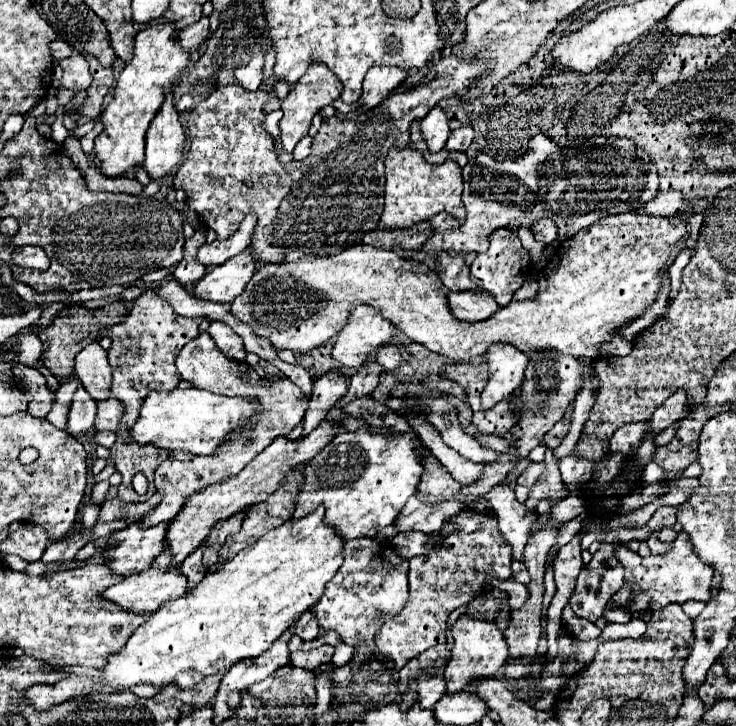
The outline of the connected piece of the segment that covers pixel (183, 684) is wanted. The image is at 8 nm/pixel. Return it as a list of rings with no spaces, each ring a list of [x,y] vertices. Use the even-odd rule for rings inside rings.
[[[183,672],[183,674],[179,674],[177,686],[179,686],[179,688],[193,688],[193,686],[199,684],[201,680],[203,680],[203,676],[199,676],[197,672]]]

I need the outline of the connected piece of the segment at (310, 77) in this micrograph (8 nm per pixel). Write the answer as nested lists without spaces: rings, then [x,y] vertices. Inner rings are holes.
[[[313,60],[307,68],[307,72],[299,78],[299,82],[293,86],[293,90],[289,92],[289,96],[283,100],[281,110],[283,110],[283,118],[279,122],[279,130],[281,130],[281,142],[283,142],[283,150],[285,152],[293,152],[295,144],[309,132],[311,126],[311,118],[327,104],[331,104],[335,98],[341,96],[341,82],[333,76],[333,72],[319,60]]]

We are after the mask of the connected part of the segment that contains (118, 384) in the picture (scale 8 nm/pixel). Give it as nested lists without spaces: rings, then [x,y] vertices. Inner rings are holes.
[[[145,290],[135,302],[121,324],[109,330],[113,346],[109,350],[109,364],[113,368],[111,392],[123,402],[125,414],[123,424],[117,434],[117,442],[129,442],[127,424],[139,416],[139,404],[151,390],[175,390],[181,376],[175,368],[175,358],[181,348],[199,334],[199,324],[203,318],[179,316],[165,300],[161,300],[153,290]]]

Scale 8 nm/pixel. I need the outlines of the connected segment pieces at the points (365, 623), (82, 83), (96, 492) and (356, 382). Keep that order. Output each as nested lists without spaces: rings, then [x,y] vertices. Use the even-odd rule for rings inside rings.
[[[357,538],[343,544],[343,564],[327,584],[321,600],[311,608],[319,626],[329,632],[335,630],[341,642],[359,650],[375,650],[375,634],[387,622],[393,620],[407,604],[409,560],[401,558],[391,544],[379,538]]]
[[[73,52],[69,58],[61,60],[59,66],[63,70],[63,76],[61,76],[63,88],[71,88],[71,90],[79,92],[79,90],[85,90],[91,86],[93,76],[89,72],[89,64],[83,54]]]
[[[108,480],[96,483],[91,491],[91,497],[97,504],[102,504],[105,498],[105,492],[108,491],[110,483]]]
[[[367,360],[351,378],[349,378],[349,392],[339,400],[339,406],[349,404],[351,400],[359,398],[359,396],[369,396],[377,382],[379,382],[379,374],[383,372],[383,368],[379,368],[381,364],[377,364],[377,360]]]

